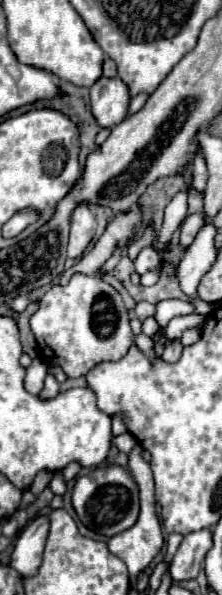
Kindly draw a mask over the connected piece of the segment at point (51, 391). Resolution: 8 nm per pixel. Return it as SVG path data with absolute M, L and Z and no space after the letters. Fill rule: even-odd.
M47 376L45 378L45 388L41 390L39 398L41 400L53 400L57 394L59 394L59 382L53 376Z

